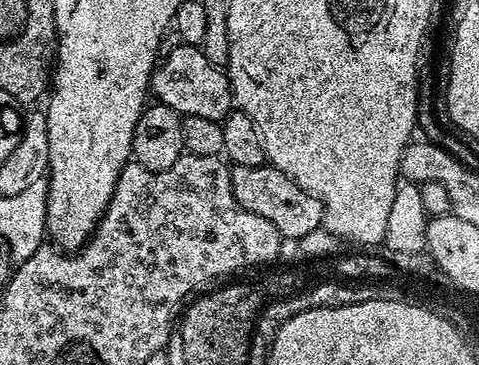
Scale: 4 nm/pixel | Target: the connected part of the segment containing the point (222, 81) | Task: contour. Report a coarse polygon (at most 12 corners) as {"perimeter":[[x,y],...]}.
{"perimeter":[[176,44],[151,73],[158,104],[222,122],[230,80],[197,45]]}

